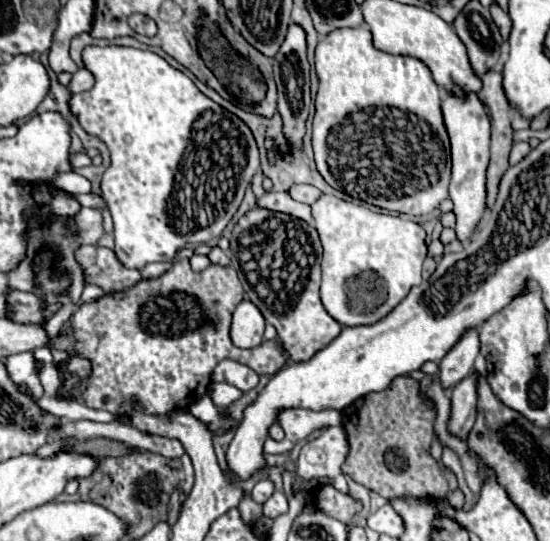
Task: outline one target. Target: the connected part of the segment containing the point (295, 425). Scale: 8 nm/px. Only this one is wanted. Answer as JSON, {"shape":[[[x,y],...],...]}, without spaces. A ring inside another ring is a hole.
{"shape":[[[335,409],[327,411],[283,411],[279,415],[279,425],[285,431],[285,437],[282,441],[275,441],[275,448],[271,448],[271,439],[267,438],[264,444],[264,452],[267,454],[285,454],[289,453],[295,443],[303,441],[317,429],[327,429],[333,425],[341,425],[343,413]]]}

